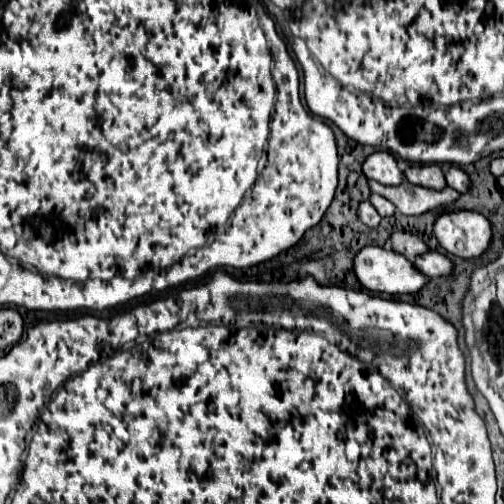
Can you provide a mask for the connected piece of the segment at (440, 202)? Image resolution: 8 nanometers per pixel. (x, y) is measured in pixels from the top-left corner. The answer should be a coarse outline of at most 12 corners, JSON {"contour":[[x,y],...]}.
{"contour":[[403,182],[373,192],[391,200],[401,214],[419,216],[461,196],[453,188],[431,190]]}

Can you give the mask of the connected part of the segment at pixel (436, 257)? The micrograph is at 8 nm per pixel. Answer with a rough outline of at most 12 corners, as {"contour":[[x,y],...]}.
{"contour":[[427,252],[415,268],[429,278],[449,276],[455,262],[447,254]]}

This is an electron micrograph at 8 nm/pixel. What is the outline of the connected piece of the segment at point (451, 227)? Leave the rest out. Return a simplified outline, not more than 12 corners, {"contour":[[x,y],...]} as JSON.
{"contour":[[469,210],[441,214],[433,234],[465,260],[491,248],[489,220]]}

